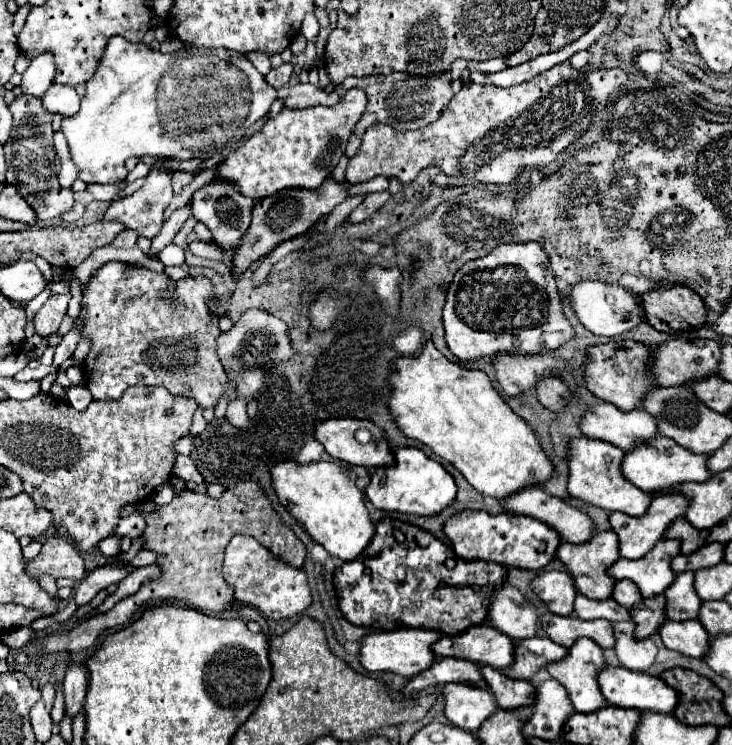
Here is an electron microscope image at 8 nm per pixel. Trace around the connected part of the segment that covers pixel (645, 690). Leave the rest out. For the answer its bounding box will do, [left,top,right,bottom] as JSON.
[599,667,679,713]

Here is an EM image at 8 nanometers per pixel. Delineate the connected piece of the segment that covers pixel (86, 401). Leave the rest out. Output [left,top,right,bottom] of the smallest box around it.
[67,385,93,411]

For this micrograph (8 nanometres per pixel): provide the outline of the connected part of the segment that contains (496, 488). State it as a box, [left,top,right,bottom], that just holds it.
[389,341,555,501]

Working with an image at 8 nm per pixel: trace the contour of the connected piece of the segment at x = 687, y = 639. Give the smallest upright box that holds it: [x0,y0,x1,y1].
[659,621,709,659]

